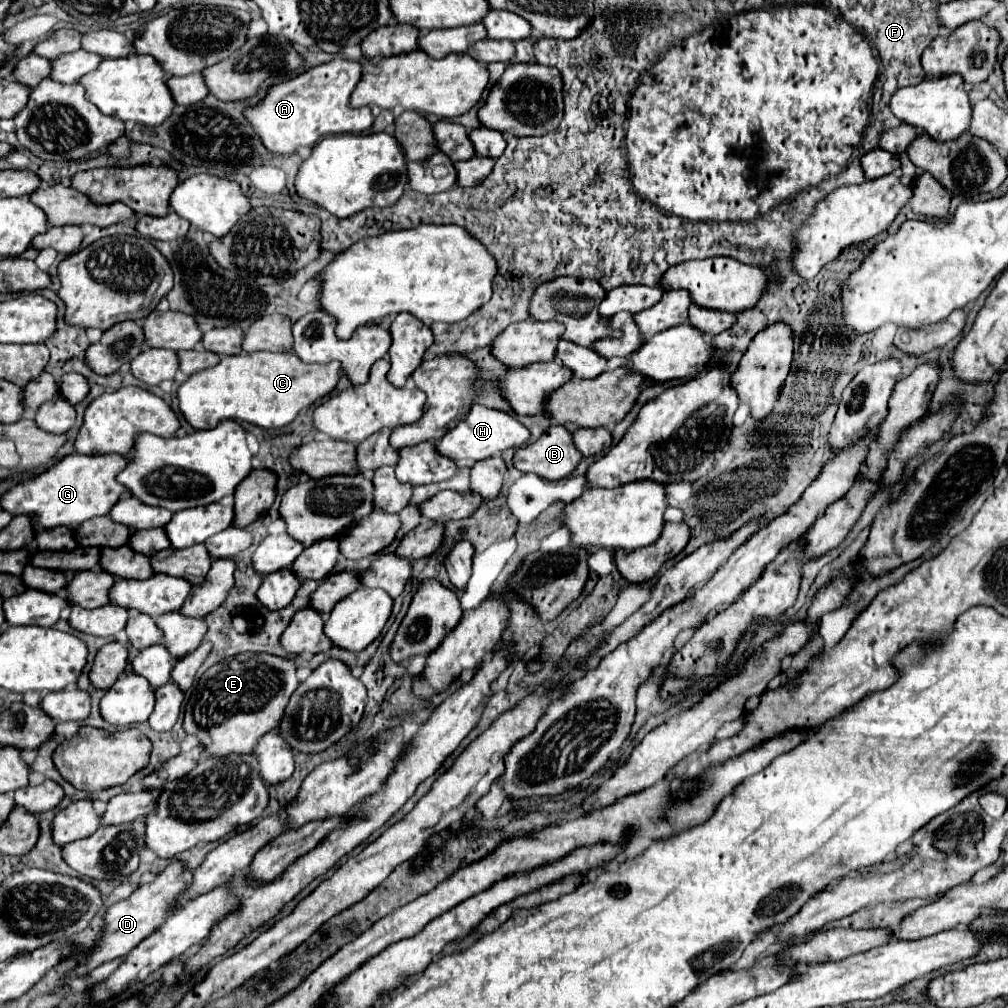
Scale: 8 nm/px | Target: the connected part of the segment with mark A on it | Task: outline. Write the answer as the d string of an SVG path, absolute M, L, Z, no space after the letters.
M333 59L319 67L305 71L303 75L273 85L267 97L245 111L249 123L261 135L265 147L273 153L295 153L299 147L311 147L321 137L337 133L361 133L367 131L375 117L369 107L349 107L349 97L361 79L361 63L347 59Z

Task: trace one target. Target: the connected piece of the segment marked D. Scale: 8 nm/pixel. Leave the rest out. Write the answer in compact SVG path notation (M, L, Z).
M173 861L163 873L157 875L157 879L153 883L139 885L139 889L129 899L119 901L113 907L109 907L105 913L105 933L103 933L101 943L97 945L97 949L93 949L89 953L87 961L83 965L79 965L73 975L87 973L105 961L127 955L133 947L137 947L143 939L147 939L153 931L157 931L167 921L167 917L173 915L173 911L177 907L177 899L181 897L181 893L187 887L185 873L187 873L187 865L183 861Z

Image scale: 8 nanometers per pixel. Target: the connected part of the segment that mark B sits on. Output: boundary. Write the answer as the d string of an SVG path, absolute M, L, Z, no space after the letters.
M553 425L535 443L517 449L513 463L519 471L557 481L571 475L581 459L583 453L577 451L573 433L565 425Z

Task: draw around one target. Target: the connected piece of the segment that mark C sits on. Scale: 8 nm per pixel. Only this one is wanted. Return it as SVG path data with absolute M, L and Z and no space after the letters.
M257 351L257 353L241 353L241 355L223 357L223 361L217 367L191 375L177 391L177 397L181 395L179 409L181 409L183 417L195 429L213 429L213 427L217 427L217 423L221 419L247 421L247 423L253 423L253 425L259 425L265 429L273 429L273 427L289 425L303 407L309 407L317 399L329 395L337 387L339 379L341 379L341 363L339 361L321 365L321 363L305 363L295 353Z

